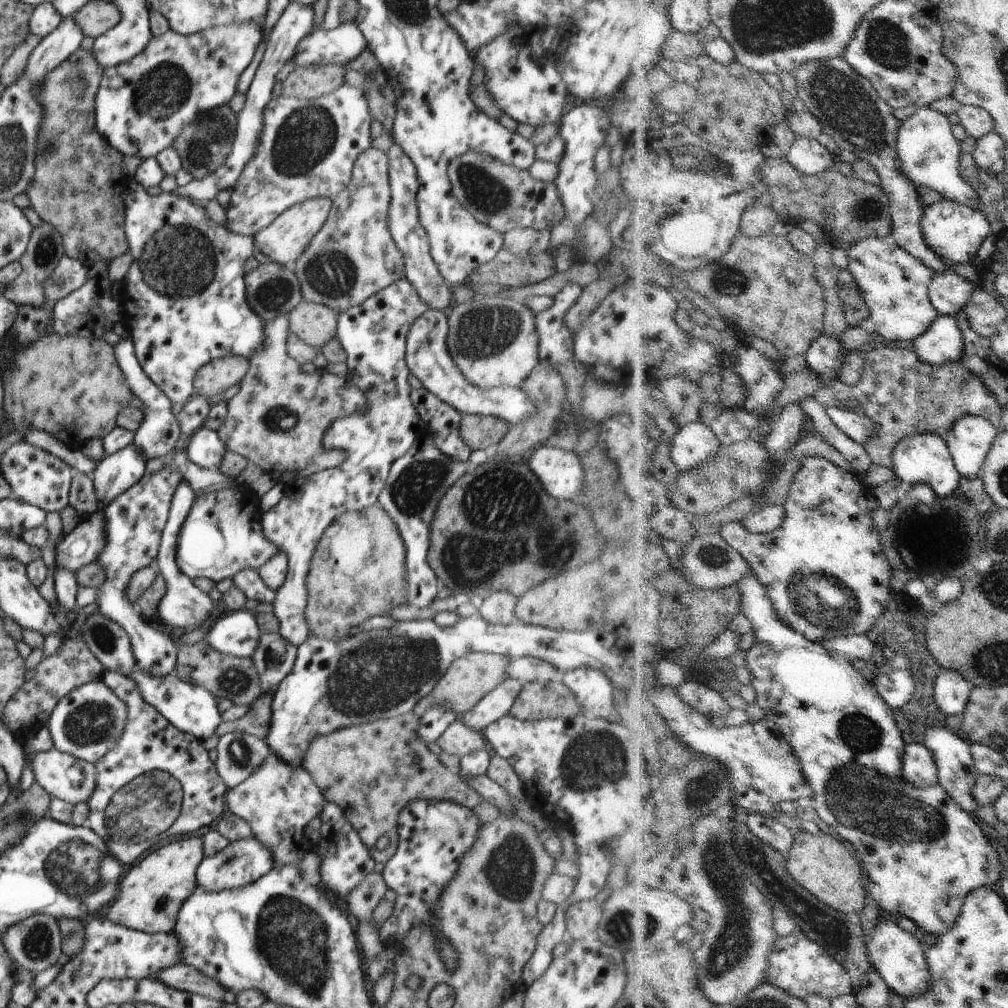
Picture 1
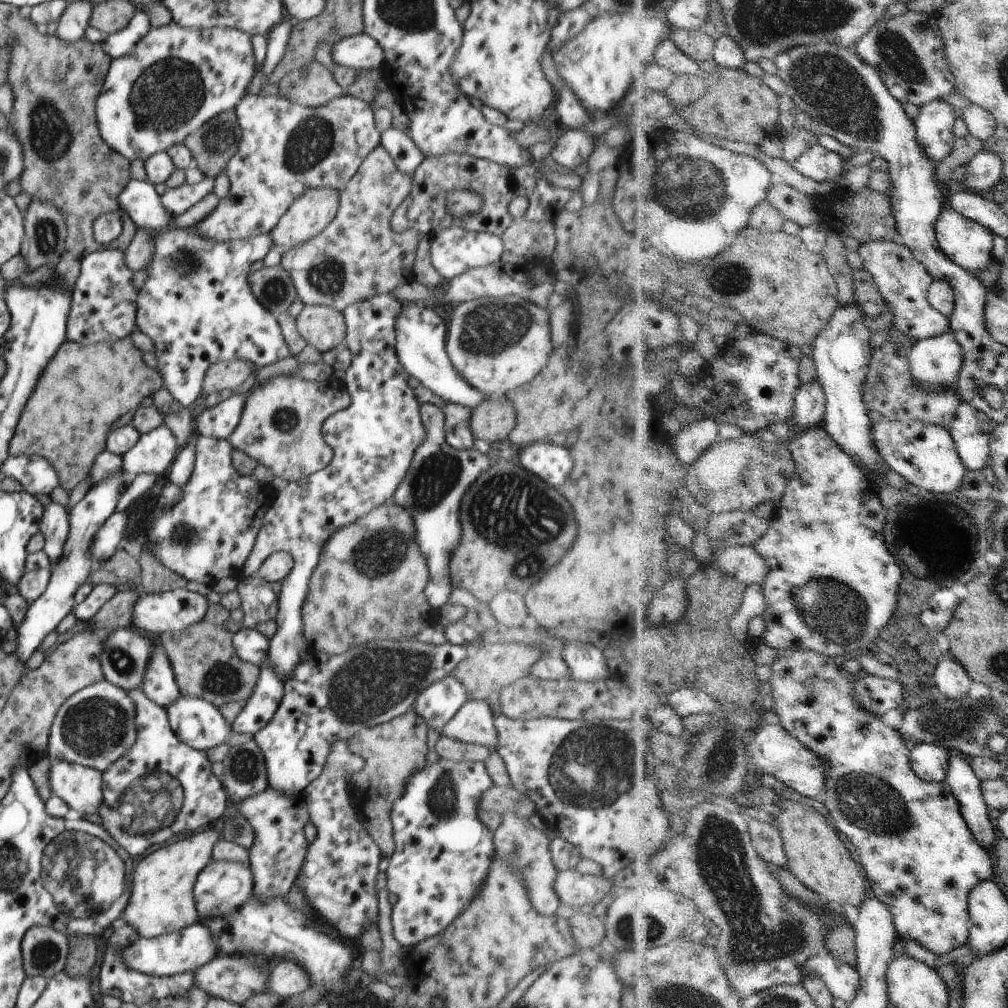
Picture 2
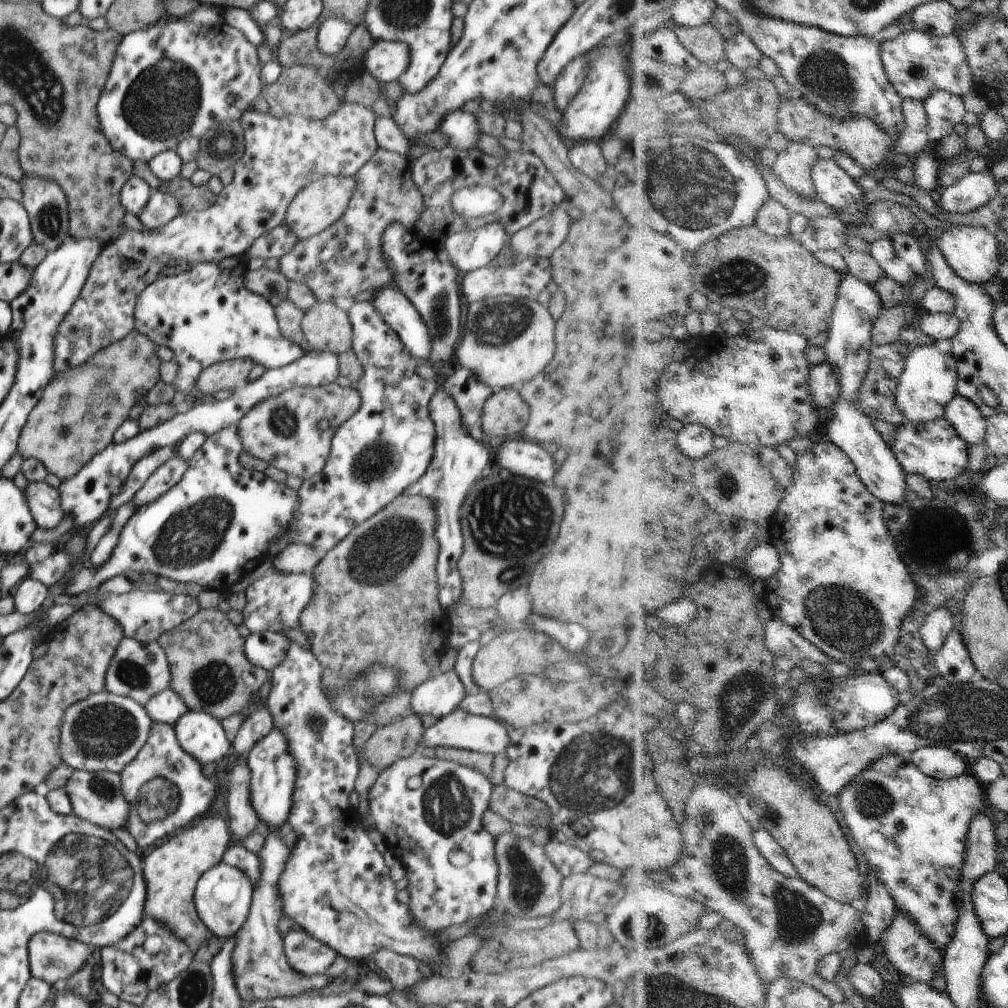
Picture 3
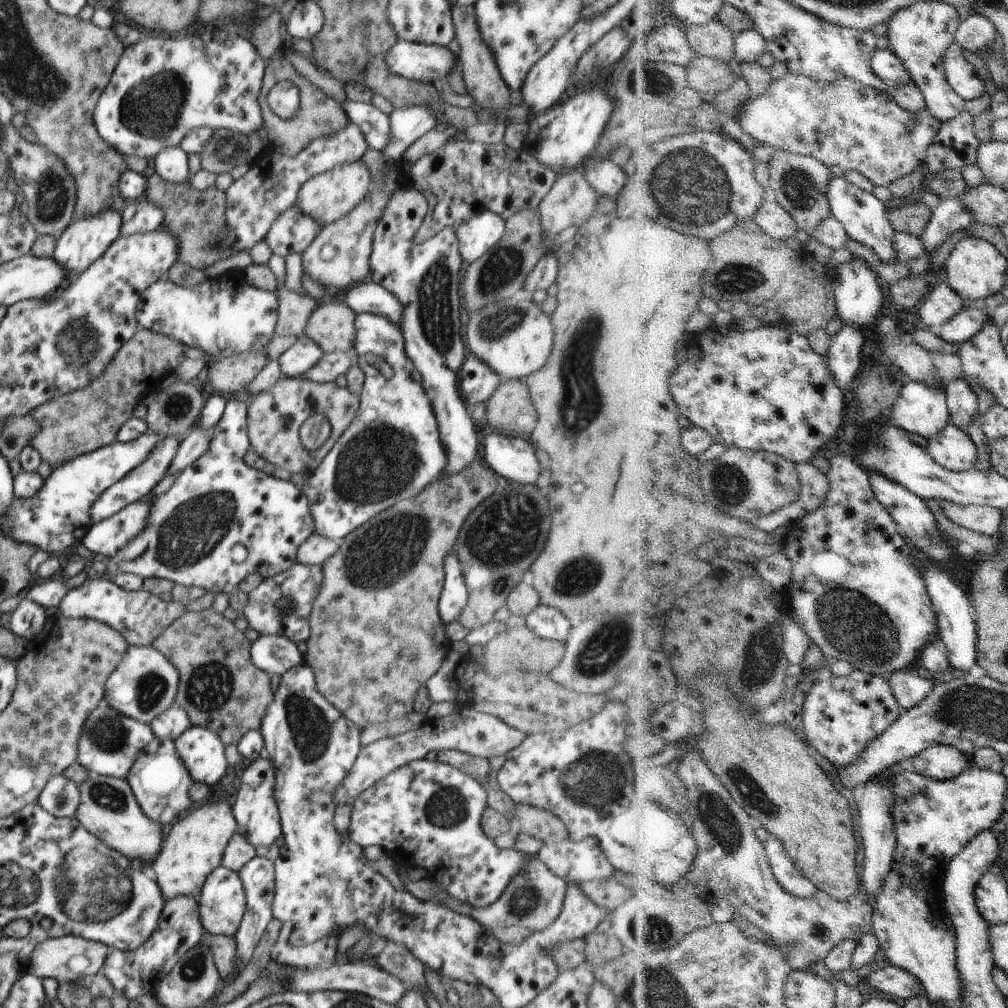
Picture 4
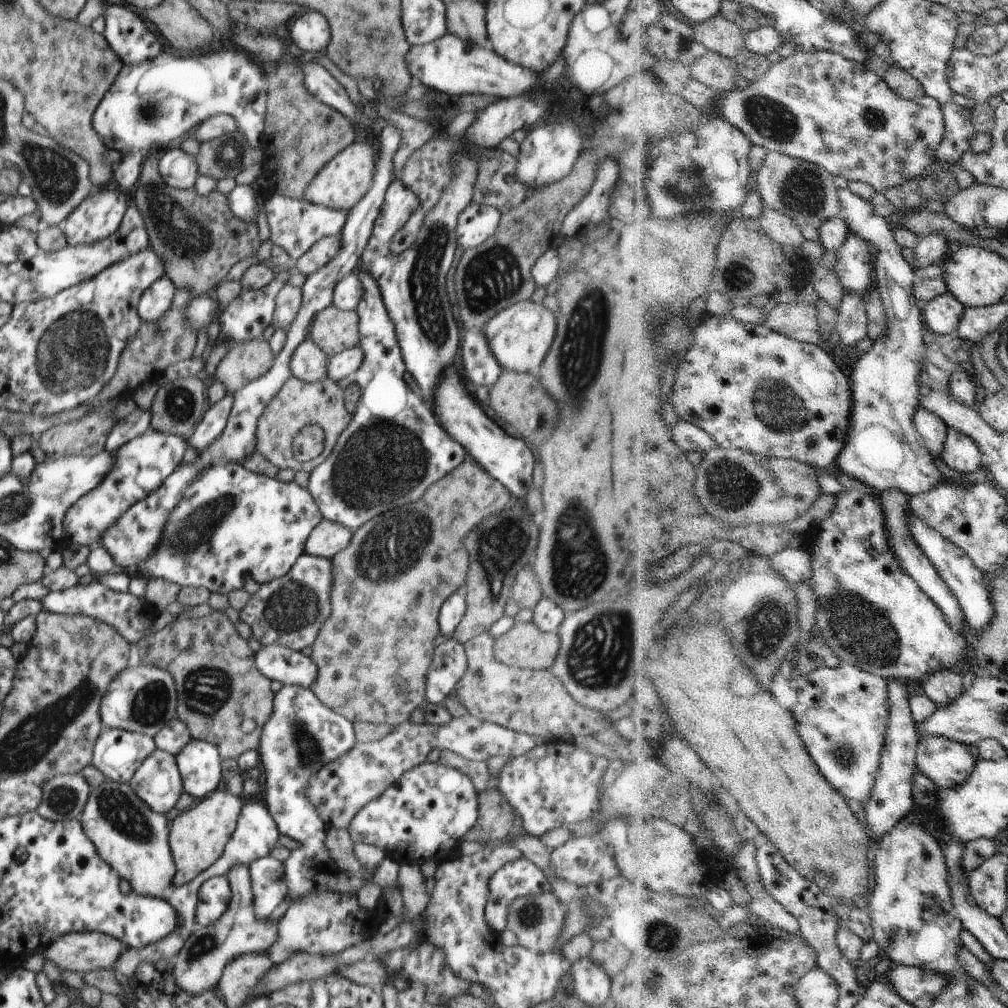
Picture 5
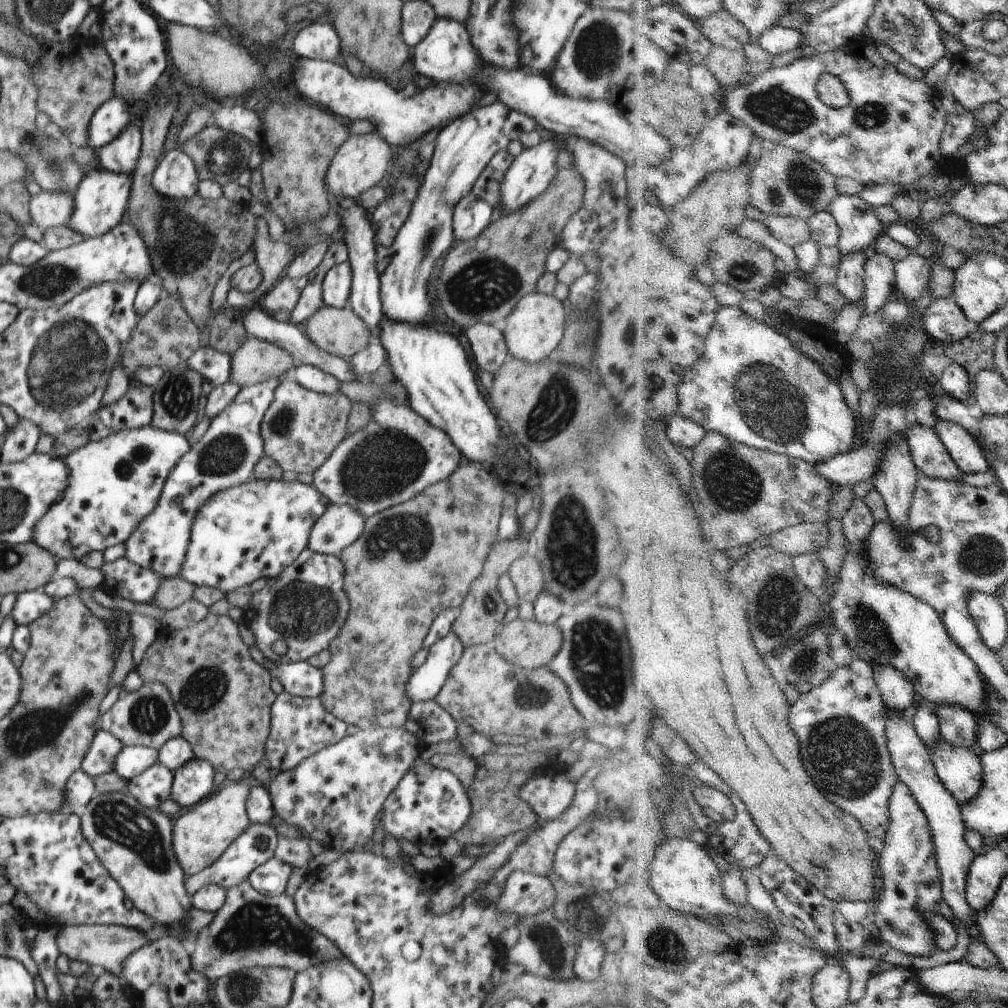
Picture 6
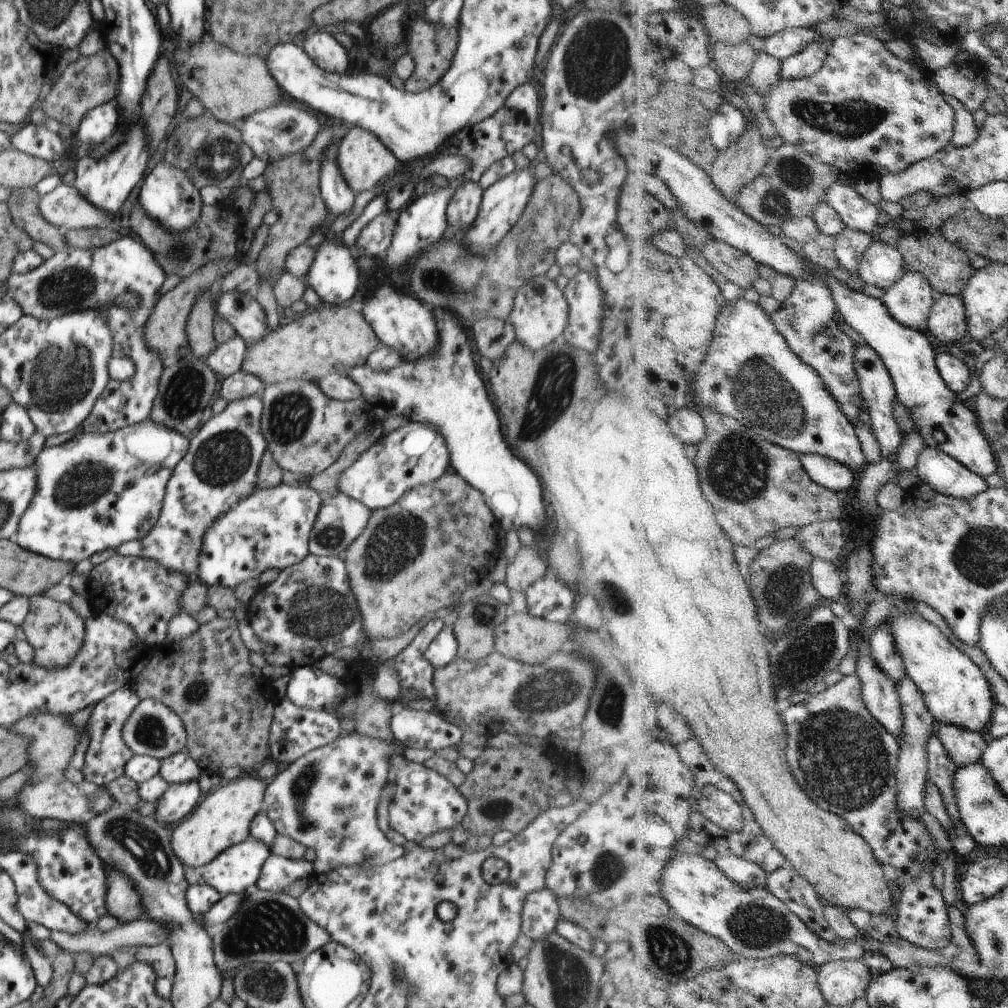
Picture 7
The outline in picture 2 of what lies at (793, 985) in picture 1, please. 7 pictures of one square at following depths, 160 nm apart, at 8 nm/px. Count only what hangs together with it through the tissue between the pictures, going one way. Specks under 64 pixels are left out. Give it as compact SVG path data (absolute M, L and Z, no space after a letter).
M822 954L811 958L806 967L807 976L811 972L818 972L832 989L835 998L853 1003L862 986L862 973L859 967L842 962L836 955Z

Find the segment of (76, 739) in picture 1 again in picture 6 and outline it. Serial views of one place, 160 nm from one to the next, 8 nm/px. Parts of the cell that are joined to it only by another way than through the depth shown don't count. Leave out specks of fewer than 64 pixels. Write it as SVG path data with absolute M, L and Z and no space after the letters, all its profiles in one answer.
M123 745L115 760L115 770L122 778L129 781L142 774L154 763L159 762L159 752L150 747Z

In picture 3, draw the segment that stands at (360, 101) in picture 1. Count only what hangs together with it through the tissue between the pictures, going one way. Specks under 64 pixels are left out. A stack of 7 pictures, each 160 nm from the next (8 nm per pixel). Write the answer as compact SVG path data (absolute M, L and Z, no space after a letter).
M341 103L338 110L335 110L330 116L325 119L315 121L314 119L307 119L302 115L282 115L281 117L275 117L272 114L259 114L254 111L254 108L249 111L244 112L244 114L239 118L239 122L244 128L245 136L245 150L244 156L235 164L234 177L232 182L227 186L223 186L221 193L217 196L217 202L212 207L208 207L206 210L199 211L188 211L187 213L182 213L176 215L170 222L165 225L159 226L157 229L144 229L142 231L137 231L134 229L126 229L117 239L110 241L101 250L98 258L94 261L92 268L90 269L89 275L87 276L86 282L78 295L78 298L74 301L72 307L65 317L62 317L61 325L58 327L57 333L53 336L53 378L61 377L62 374L68 369L73 369L74 366L85 365L90 358L96 356L102 349L106 346L110 346L119 340L122 340L127 334L130 334L135 329L134 320L134 309L137 300L141 292L151 283L158 280L160 272L164 270L164 266L168 265L171 260L179 262L190 262L194 263L219 263L222 259L228 257L240 257L244 255L247 250L252 246L252 243L263 234L269 233L273 228L278 225L282 225L285 222L285 216L287 215L287 210L290 202L294 200L294 197L307 185L316 179L328 176L328 175L342 175L344 177L354 177L355 174L370 160L370 157L377 151L379 144L375 139L374 134L374 121L375 113L368 107L359 104Z

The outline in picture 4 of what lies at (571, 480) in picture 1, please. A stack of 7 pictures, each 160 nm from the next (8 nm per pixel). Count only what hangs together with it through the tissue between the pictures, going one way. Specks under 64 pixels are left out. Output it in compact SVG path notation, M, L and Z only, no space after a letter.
M492 432L482 440L484 460L500 480L516 484L534 484L540 476L533 443L527 439Z

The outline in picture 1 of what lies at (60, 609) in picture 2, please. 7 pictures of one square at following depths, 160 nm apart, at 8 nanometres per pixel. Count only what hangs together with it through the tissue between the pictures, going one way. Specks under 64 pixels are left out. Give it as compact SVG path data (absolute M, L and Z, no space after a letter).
M133 444L110 456L105 455L105 458L93 470L93 490L98 508L103 509L108 503L112 503L123 492L134 486L134 483L137 483L147 472L146 463L141 451Z

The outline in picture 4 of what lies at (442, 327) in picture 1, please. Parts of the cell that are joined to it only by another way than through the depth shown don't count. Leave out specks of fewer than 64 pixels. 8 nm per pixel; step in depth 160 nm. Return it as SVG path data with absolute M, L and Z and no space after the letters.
M371 278L344 291L339 300L349 306L357 315L370 313L385 316L401 328L402 305L390 291L376 284Z

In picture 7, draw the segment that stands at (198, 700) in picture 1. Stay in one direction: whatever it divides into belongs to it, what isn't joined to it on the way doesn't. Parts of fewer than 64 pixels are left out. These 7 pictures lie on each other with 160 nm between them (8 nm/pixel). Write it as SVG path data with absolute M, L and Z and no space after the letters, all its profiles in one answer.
M196 781L174 783L169 785L166 792L155 802L154 818L166 824L178 824L187 817L203 798Z

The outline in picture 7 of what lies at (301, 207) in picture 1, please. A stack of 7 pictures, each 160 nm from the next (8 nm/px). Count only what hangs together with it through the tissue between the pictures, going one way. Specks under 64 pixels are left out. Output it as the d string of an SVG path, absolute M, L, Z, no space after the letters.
M349 126L349 132L341 138L337 150L337 163L345 181L355 195L370 190L379 183L388 180L401 166L394 153L375 135L365 128Z

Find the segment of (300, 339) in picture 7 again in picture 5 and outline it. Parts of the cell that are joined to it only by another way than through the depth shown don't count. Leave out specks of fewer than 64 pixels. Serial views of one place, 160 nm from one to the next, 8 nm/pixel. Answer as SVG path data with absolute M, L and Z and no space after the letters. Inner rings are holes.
M332 304L314 315L308 336L331 358L359 346L358 323L355 310L345 311ZM263 336L234 343L215 368L214 377L225 386L228 393L235 393L246 383L265 375L273 365L274 358L269 342Z

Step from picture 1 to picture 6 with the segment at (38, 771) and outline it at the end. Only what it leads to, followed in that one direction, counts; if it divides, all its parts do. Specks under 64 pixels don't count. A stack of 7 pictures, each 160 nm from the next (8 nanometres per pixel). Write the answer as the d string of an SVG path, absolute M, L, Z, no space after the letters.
M129 791L95 794L81 816L81 829L134 908L154 922L163 923L169 929L168 936L186 940L192 932L183 927L183 921L193 904L185 887L186 874L173 849L171 816L142 806Z

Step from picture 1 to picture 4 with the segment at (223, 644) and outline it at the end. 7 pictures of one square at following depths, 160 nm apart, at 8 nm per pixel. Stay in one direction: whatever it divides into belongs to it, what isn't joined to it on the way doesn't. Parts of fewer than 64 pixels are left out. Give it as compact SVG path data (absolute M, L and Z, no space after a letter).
M261 635L257 640L251 643L251 661L255 667L267 672L270 676L278 674L282 676L291 668L304 664L305 655L300 653L298 645L284 635Z

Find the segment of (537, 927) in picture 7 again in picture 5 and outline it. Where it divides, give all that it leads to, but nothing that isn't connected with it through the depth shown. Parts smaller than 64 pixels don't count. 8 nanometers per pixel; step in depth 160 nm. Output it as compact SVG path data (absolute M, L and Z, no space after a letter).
M526 857L507 862L489 878L486 924L501 934L507 928L507 916L514 899L550 892L551 883L542 870Z

